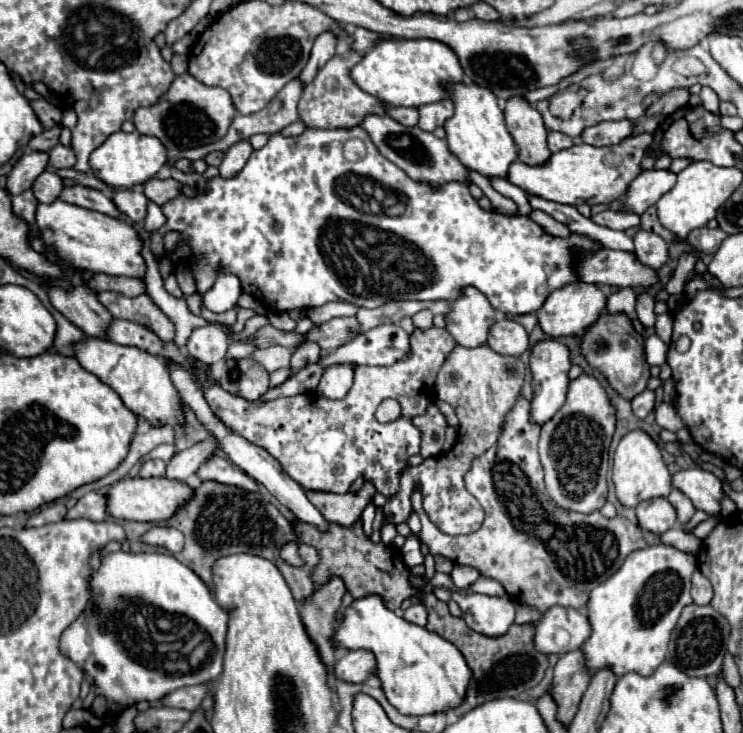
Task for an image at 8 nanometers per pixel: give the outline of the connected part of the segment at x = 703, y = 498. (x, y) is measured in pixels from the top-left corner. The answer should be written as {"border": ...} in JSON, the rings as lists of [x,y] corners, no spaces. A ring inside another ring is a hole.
{"border":[[[681,469],[673,475],[673,485],[681,489],[697,509],[703,509],[707,515],[719,515],[725,491],[713,473],[703,469]]]}

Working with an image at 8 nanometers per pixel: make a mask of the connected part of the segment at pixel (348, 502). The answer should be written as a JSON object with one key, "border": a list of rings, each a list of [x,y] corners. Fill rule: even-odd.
{"border":[[[363,483],[359,491],[351,491],[343,495],[307,491],[307,497],[329,523],[337,523],[341,527],[353,527],[355,523],[359,523],[363,509],[373,501],[375,493],[377,491],[371,483]]]}

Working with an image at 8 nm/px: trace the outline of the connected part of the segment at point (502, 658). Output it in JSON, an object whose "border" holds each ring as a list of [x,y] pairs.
{"border":[[[423,595],[421,597],[423,605],[429,611],[429,621],[427,621],[427,629],[437,633],[439,637],[451,641],[465,657],[467,665],[473,671],[469,689],[467,689],[467,697],[465,701],[455,709],[457,713],[469,713],[471,709],[493,701],[493,699],[503,699],[503,697],[519,697],[521,693],[525,693],[527,689],[535,687],[547,667],[549,667],[549,657],[543,655],[541,651],[535,651],[535,625],[533,623],[525,623],[525,625],[511,625],[509,631],[501,637],[487,637],[487,635],[479,635],[475,631],[471,631],[471,627],[467,627],[465,619],[453,617],[449,613],[447,603],[439,601],[435,595]]]}

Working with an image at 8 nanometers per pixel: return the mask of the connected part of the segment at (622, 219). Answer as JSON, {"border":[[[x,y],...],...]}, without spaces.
{"border":[[[607,209],[603,213],[593,215],[591,219],[595,223],[599,223],[603,227],[609,227],[609,229],[615,229],[615,231],[627,231],[629,227],[639,225],[639,215],[631,215],[629,211],[613,211],[613,209]]]}

